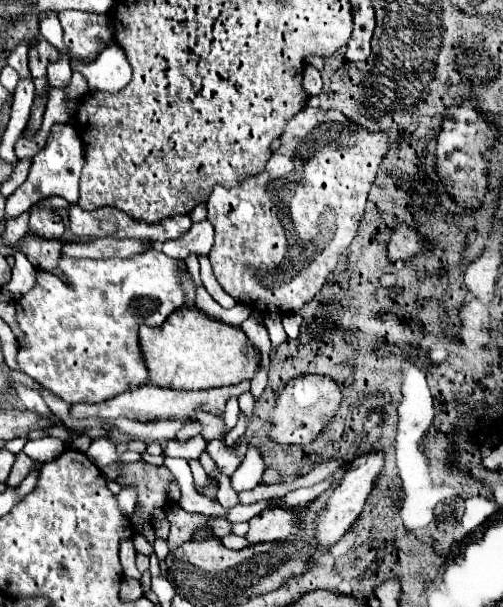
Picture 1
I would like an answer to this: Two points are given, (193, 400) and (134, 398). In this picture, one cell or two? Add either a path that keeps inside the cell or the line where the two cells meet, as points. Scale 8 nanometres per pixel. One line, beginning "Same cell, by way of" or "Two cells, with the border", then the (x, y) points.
Same cell, by way of (163, 406)

